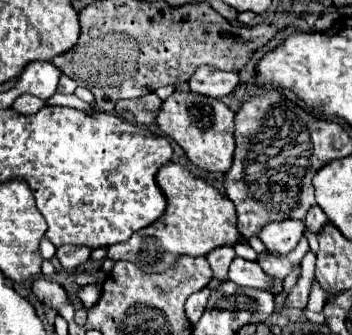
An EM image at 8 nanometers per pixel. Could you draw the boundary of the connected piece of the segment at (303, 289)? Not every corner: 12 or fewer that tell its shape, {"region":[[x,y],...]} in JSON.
{"region":[[306,252],[300,280],[286,294],[284,308],[306,308],[316,254]]}

